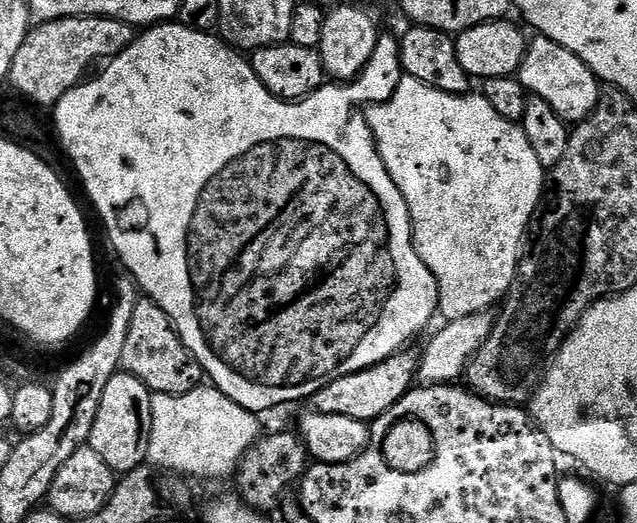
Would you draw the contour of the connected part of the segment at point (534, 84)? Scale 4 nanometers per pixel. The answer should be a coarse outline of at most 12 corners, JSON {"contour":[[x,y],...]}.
{"contour":[[538,34],[519,78],[563,122],[582,123],[603,84],[571,49]]}

